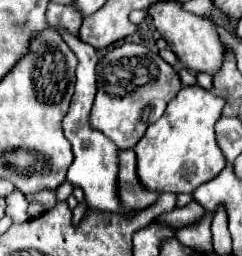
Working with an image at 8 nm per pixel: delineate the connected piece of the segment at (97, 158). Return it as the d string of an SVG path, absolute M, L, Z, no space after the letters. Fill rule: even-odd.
M58 28L58 32L62 34L64 42L76 52L78 56L78 68L76 68L76 88L74 88L74 96L72 96L72 106L68 108L68 114L62 120L62 128L66 138L72 144L74 150L74 162L68 168L68 180L74 186L80 186L86 194L86 202L88 208L94 210L102 210L102 212L118 212L118 214L132 214L132 210L122 210L118 206L118 198L116 198L116 174L118 174L118 148L114 146L114 142L110 138L106 138L102 132L96 132L88 126L88 114L94 102L94 94L96 94L96 76L94 76L94 66L98 62L96 58L96 50L84 42L80 42L80 38L74 38L70 34L66 34L64 30Z

